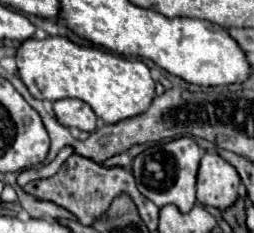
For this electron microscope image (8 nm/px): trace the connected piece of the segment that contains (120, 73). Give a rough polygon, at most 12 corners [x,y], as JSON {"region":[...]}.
{"region":[[65,36],[17,48],[35,98],[79,98],[105,124],[155,98],[145,62]]}

